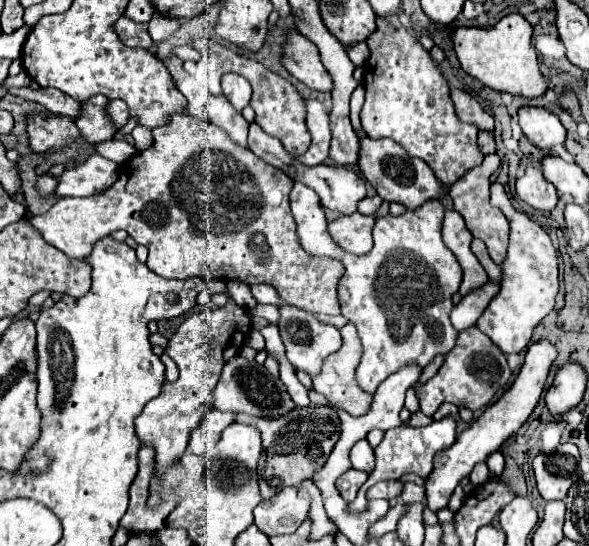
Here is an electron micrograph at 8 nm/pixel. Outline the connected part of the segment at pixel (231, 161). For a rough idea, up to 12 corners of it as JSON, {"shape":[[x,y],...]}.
{"shape":[[171,115],[111,189],[31,227],[69,259],[125,229],[161,277],[267,283],[339,315],[289,175]]}

